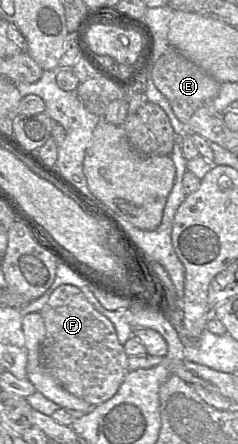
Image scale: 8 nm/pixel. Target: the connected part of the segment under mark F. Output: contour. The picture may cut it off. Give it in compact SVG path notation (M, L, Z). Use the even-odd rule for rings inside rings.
M62 284L40 311L45 324L41 347L42 363L55 380L92 407L111 399L127 376L128 355L119 342L113 323L98 312L74 285Z

